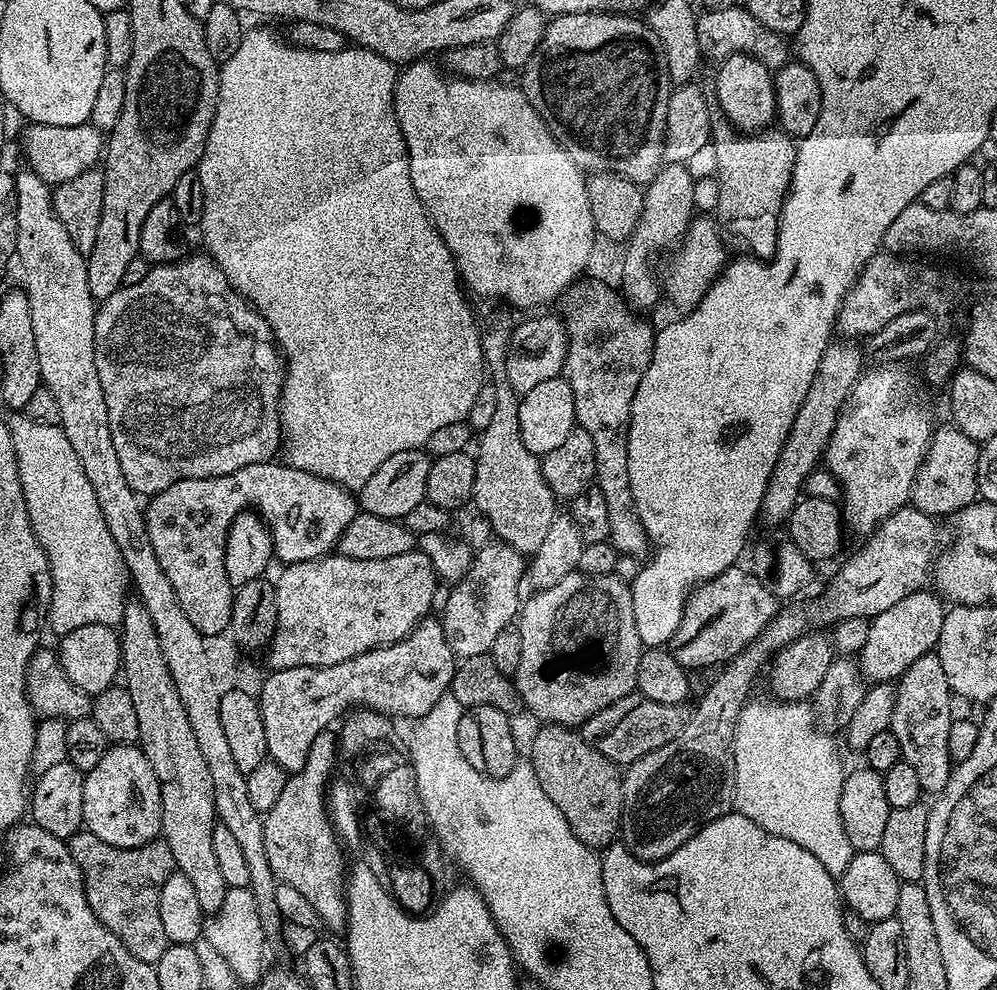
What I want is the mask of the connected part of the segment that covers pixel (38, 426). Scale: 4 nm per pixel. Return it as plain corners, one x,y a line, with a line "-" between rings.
23,414
9,415
7,421
10,438
14,442
18,478
22,482
22,494
26,498
32,533
44,547
52,575
52,600
46,609
47,627
49,624
56,631
55,635
62,637
67,632
78,630
78,626
119,625
124,616
124,605
129,595
127,592
130,592
128,567
120,557
118,546
106,526
106,518
102,518
102,506
98,506
98,497
94,495
86,473
78,462
78,454
74,454
59,424
34,422

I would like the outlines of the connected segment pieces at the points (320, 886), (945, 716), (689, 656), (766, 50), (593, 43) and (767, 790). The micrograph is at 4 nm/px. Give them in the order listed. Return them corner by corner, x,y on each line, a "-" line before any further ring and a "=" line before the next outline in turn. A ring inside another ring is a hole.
325,730
318,734
318,738
314,738
311,750
308,751
308,757
306,758
306,766
302,766
300,772
291,773
286,782
286,790
282,790
282,794
278,797
278,802
274,802
274,806
264,816
264,833
266,834
266,858
270,861
270,870
275,874
277,881
281,885
284,884
288,888
293,888
310,907
316,911
316,916
325,924
328,928
340,928
343,929
348,922
348,897
346,895
346,864
344,868
344,852
340,849
340,843
342,843
341,837
338,835
328,811
326,803
326,785
333,779
332,767
338,764
338,740
335,735
331,736
331,731
=
930,651
918,662
914,662
903,672
896,684
896,701
892,715
891,732
902,746
900,758
907,762
918,778
921,793
939,794
946,786
953,770
950,749
947,746
950,726
954,719
952,713
954,693
946,682
942,662
935,651
=
740,566
727,568
713,580
706,580
688,597
682,622
672,635
672,657
686,669
723,666
735,658
750,642
754,642
776,617
778,598
758,582
758,578
744,572
=
723,6
701,11
696,18
696,29
700,54
705,61
723,62
726,58
741,52
762,62
762,66
766,66
769,70
779,70
783,64
789,63
789,41
767,26
762,26
762,22
758,22
758,18
754,18
754,14
747,12
743,6
736,8
=
612,10
553,16
544,25
542,42
523,68
524,97
544,119
553,138
585,173
613,172
646,186
656,177
664,158
666,106
673,90
668,63
658,34
643,19
=
749,699
736,723
732,743
736,775
735,811
750,818
750,822
758,822
762,830
778,838
798,842
802,850
810,850
810,854
826,866
829,874
838,878
846,874
853,849
843,829
842,814
839,813
846,767
840,761
840,752
832,741
835,739
829,733
818,730
816,714
807,703
768,700

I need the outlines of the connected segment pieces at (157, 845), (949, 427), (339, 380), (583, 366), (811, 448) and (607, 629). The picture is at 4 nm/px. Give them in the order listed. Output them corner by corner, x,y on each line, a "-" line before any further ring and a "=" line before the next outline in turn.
87,830
75,832
66,843
74,862
78,862
86,902
90,904
90,910
94,910
94,918
98,918
98,922
102,922
102,926
106,926
110,934
119,938
122,946
126,946
126,950
130,950
134,958
156,965
158,958
166,954
169,945
166,930
162,926
162,918
158,914
158,898
162,894
162,886
166,878
170,878
170,874
176,871
174,854
170,854
168,843
162,838
157,838
137,848
119,848
110,846
110,842
102,842
102,838
=
945,422
941,428
939,425
932,433
922,466
916,471
910,497
911,507
933,518
952,518
966,506
977,503
979,453
980,444
966,438
966,434
962,434
955,424
=
251,28
245,31
242,42
238,42
238,50
226,63
219,65
220,81
218,82
218,102
214,110
214,118
210,126
210,134
206,138
206,146
202,150
202,158
198,165
202,190
206,194
206,206
200,219
199,231
204,231
204,244
207,255
211,256
216,264
226,274
233,288
260,313
268,323
272,332
272,339
282,353
286,365
284,370
284,389
280,391
280,426
282,432
282,456
292,468
306,470
318,478
326,478
335,484
342,484
349,490
359,490
366,486
366,478
372,477
374,470
386,462
386,458
394,458
394,454
402,454
402,450
423,449
427,445
430,434
434,434
442,426
450,426
450,422
467,421
470,406
474,406
474,398
478,398
478,390
486,383
486,367
482,352
479,330
476,328
476,317
473,309
468,306
469,297
458,279
456,263
452,260
450,250
442,239
436,227
428,219
428,211
422,206
418,194
414,190
414,182
410,182
410,162
406,142
402,138
402,130
398,126
398,118
394,110
394,90
396,89
397,65
388,63
379,58
364,58
368,60
352,60
351,51
319,52
309,48
293,46
287,39
279,40
268,28
=
600,280
594,281
593,284
584,283
575,285
574,291
567,297
568,305
565,306
564,312
562,311
564,326
568,330
568,349
562,375
566,382
570,382
570,390
574,390
578,427
586,430
590,438
594,438
596,455
594,484
600,489
602,498
606,498
606,510
610,513
610,543
621,556
644,558
649,555
650,545
646,530
636,513
636,506
632,503
628,477
628,423
630,406
634,402
638,382
642,382
642,374
646,374
646,366
650,366
650,358
654,354
657,329
651,328
646,321
639,320
636,317
639,315
615,287
612,289
610,285
603,284
=
844,338
837,339
828,345
828,349
822,354
822,362
818,362
818,374
814,374
814,382
810,382
806,402
802,402
798,418
794,418
794,426
782,446
782,454
778,454
774,474
770,474
770,482
762,498
760,516
768,524
783,525
787,521
788,515
802,498
806,478
811,472
817,471
821,463
830,434
848,403
856,379
865,367
865,353
861,345
859,348
856,344
859,343
849,342
=
574,571
570,574
566,574
566,578
562,578
562,582
557,582
556,585
550,586
549,588
541,588
539,590
533,591
531,593
533,596
523,601
522,607
518,613
518,627
520,629
520,633
522,634
522,662
518,662
518,670
516,671
514,677
514,683
516,685
516,690
520,694
520,699
522,701
523,707
525,709
529,708
530,711
533,712
534,715
537,716
537,721
543,722
545,724
563,724
565,726
579,726
581,724
585,724
590,717
594,714
598,714
598,710
602,710
606,706
610,706
614,702
618,702
618,698
622,698
623,696
630,696
636,692
636,679
638,678
638,662
640,661
640,654
642,651
642,645
640,639
638,638
638,630
634,626
634,598
632,597
632,589
630,587
629,581
627,580
619,580
617,576
595,576
594,574
586,574
582,571

